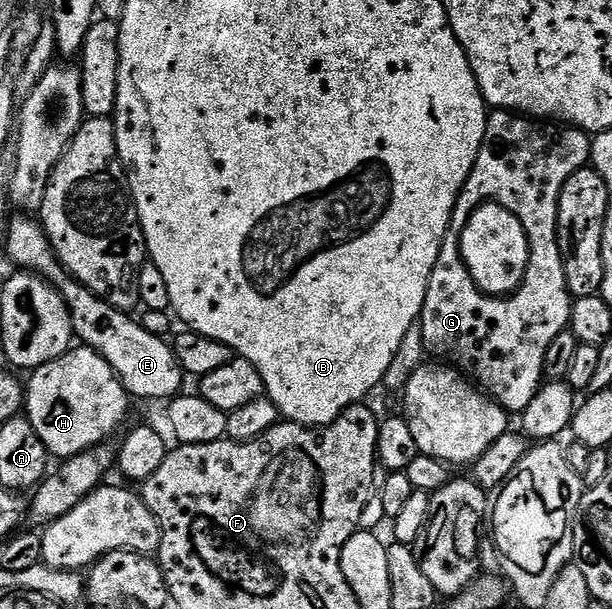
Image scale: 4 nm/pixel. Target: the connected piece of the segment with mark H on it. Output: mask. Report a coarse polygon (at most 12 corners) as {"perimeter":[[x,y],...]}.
{"perimeter":[[95,349],[29,374],[24,413],[51,458],[101,445],[132,398]]}

